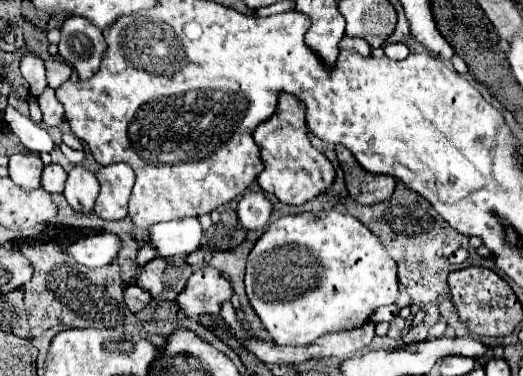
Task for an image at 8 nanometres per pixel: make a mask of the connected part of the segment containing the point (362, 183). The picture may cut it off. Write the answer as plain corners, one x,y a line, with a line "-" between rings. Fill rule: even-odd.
337,146
337,160
345,174
345,186
349,196
359,204
377,204
389,198
395,190
395,180
385,174
369,174
361,170
359,162
345,150
345,146

